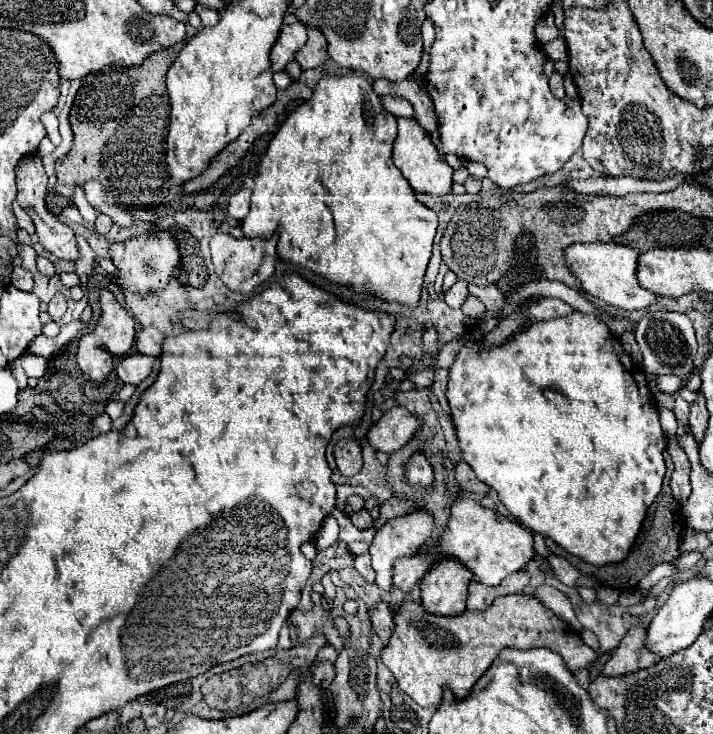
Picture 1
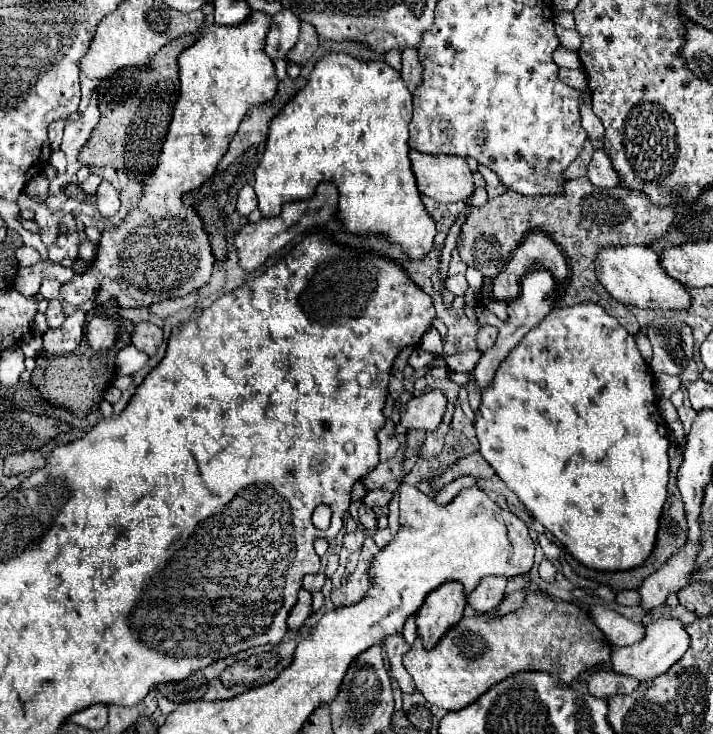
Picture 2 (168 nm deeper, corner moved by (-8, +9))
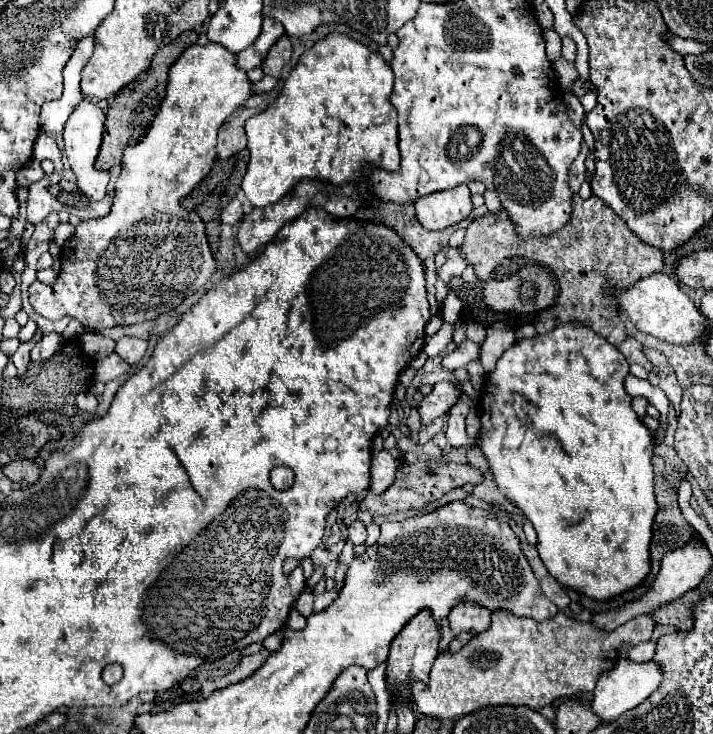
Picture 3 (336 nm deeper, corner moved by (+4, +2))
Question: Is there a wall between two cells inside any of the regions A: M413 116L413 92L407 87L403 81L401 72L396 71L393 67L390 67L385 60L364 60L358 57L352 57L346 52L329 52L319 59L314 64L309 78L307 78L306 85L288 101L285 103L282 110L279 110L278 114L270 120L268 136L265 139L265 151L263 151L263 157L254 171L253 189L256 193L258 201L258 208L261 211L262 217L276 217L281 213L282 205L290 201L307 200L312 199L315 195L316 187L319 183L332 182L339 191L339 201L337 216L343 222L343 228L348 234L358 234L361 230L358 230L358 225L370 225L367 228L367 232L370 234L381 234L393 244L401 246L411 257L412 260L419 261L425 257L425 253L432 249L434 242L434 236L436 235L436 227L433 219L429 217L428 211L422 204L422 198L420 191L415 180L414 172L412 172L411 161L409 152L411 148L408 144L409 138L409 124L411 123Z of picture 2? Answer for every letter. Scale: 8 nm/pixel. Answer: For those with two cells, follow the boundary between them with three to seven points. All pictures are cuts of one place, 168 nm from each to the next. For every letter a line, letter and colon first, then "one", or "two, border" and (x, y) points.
A: one

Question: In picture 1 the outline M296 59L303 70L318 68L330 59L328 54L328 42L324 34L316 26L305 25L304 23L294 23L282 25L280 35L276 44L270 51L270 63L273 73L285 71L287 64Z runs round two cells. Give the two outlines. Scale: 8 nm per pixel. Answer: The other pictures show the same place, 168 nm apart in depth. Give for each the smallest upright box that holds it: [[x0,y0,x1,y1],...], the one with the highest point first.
[[270,23,307,73],[295,25,330,70]]

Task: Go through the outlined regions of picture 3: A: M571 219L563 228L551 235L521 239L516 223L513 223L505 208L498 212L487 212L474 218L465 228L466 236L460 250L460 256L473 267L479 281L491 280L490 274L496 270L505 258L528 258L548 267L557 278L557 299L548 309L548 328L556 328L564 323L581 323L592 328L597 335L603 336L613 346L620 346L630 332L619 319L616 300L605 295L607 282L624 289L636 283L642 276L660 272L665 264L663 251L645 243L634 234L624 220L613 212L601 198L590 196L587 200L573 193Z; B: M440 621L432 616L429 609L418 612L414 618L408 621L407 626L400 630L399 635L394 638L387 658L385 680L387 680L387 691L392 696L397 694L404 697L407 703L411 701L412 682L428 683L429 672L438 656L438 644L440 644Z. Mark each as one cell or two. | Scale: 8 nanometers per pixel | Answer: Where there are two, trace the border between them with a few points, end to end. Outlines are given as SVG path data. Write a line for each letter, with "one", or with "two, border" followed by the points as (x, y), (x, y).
A: one
B: one

